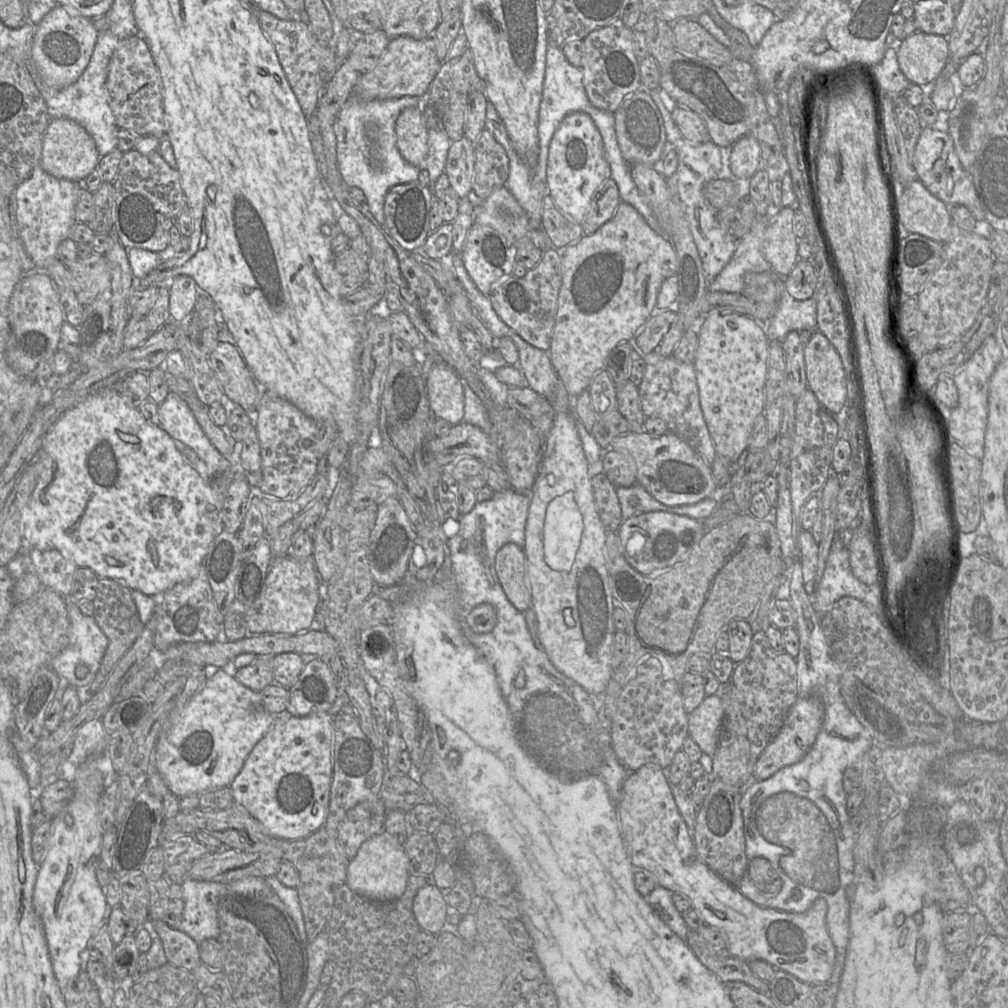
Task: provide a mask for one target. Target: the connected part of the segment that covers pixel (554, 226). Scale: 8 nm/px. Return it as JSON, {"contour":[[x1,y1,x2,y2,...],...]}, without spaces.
{"contour":[[550,195,543,199,542,229,553,248,565,248,583,236,581,224,565,216]]}

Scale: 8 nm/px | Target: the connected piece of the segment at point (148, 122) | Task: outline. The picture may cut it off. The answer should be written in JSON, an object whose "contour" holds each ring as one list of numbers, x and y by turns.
{"contour":[[141,34,117,44,108,65,106,86,119,129,131,131,137,136,167,138,161,76,149,45]]}

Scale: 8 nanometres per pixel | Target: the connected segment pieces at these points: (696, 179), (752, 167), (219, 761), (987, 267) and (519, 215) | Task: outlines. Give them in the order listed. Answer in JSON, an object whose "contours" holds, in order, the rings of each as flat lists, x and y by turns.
{"contours":[[[641,86,645,90,661,114,667,142,676,150,678,155,678,166,675,172,677,178,678,192,681,201,685,206,686,220,689,224,694,243,698,254,702,260,703,269,707,282,715,279,724,267,731,260,737,249,738,240,733,234,721,226,718,221,718,209,711,205,703,194,703,186,714,179,724,178,724,167,721,163,719,147,712,141,707,140,702,143,690,143,680,133,677,125,671,117,671,113,663,105,657,89,649,89]],[[753,136,738,139,731,146,729,170,735,178,749,178,761,167,761,148]],[[221,668,207,679,204,687,181,710,173,712,170,724,164,727,156,742,152,767,160,774,169,791,179,798,213,788,230,787,249,753,275,720,275,716,264,710,259,691,253,691,238,682,229,668]],[[954,223,953,239,944,244,941,265,916,296,923,316,923,328,918,336,927,351,952,343,973,325,986,301,994,262,987,238,973,231,962,230]],[[505,186,496,189,477,211,474,203,474,223,490,226,515,242,529,237,531,231,527,214]]]}

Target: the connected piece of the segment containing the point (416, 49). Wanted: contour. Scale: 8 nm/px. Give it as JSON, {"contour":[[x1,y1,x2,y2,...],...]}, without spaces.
{"contour":[[408,36,391,38,377,65,372,70,360,74,353,95,364,101,394,99,402,96,417,96,425,99,441,64,431,36,424,39]]}

